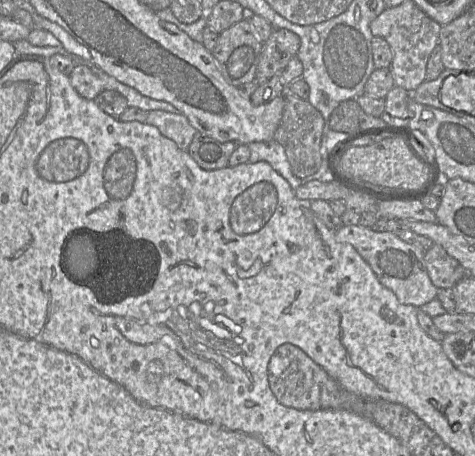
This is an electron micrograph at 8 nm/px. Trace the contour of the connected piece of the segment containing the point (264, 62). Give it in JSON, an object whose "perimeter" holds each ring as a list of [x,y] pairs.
{"perimeter":[[[274,29],[270,37],[263,42],[256,70],[256,81],[259,84],[280,72],[290,59],[297,56],[300,38],[288,29]]]}

